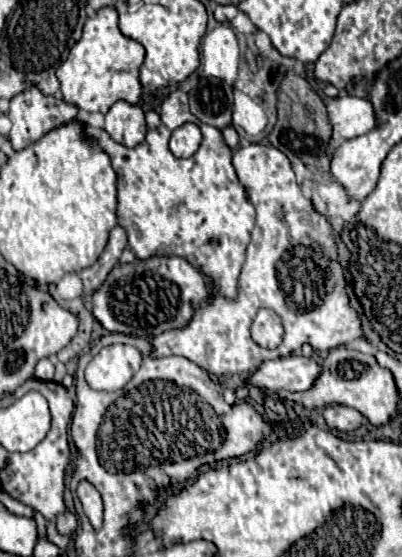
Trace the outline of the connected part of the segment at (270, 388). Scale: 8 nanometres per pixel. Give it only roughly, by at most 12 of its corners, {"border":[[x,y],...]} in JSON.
{"border":[[302,355],[260,363],[246,383],[266,393],[306,391],[320,365]]}

